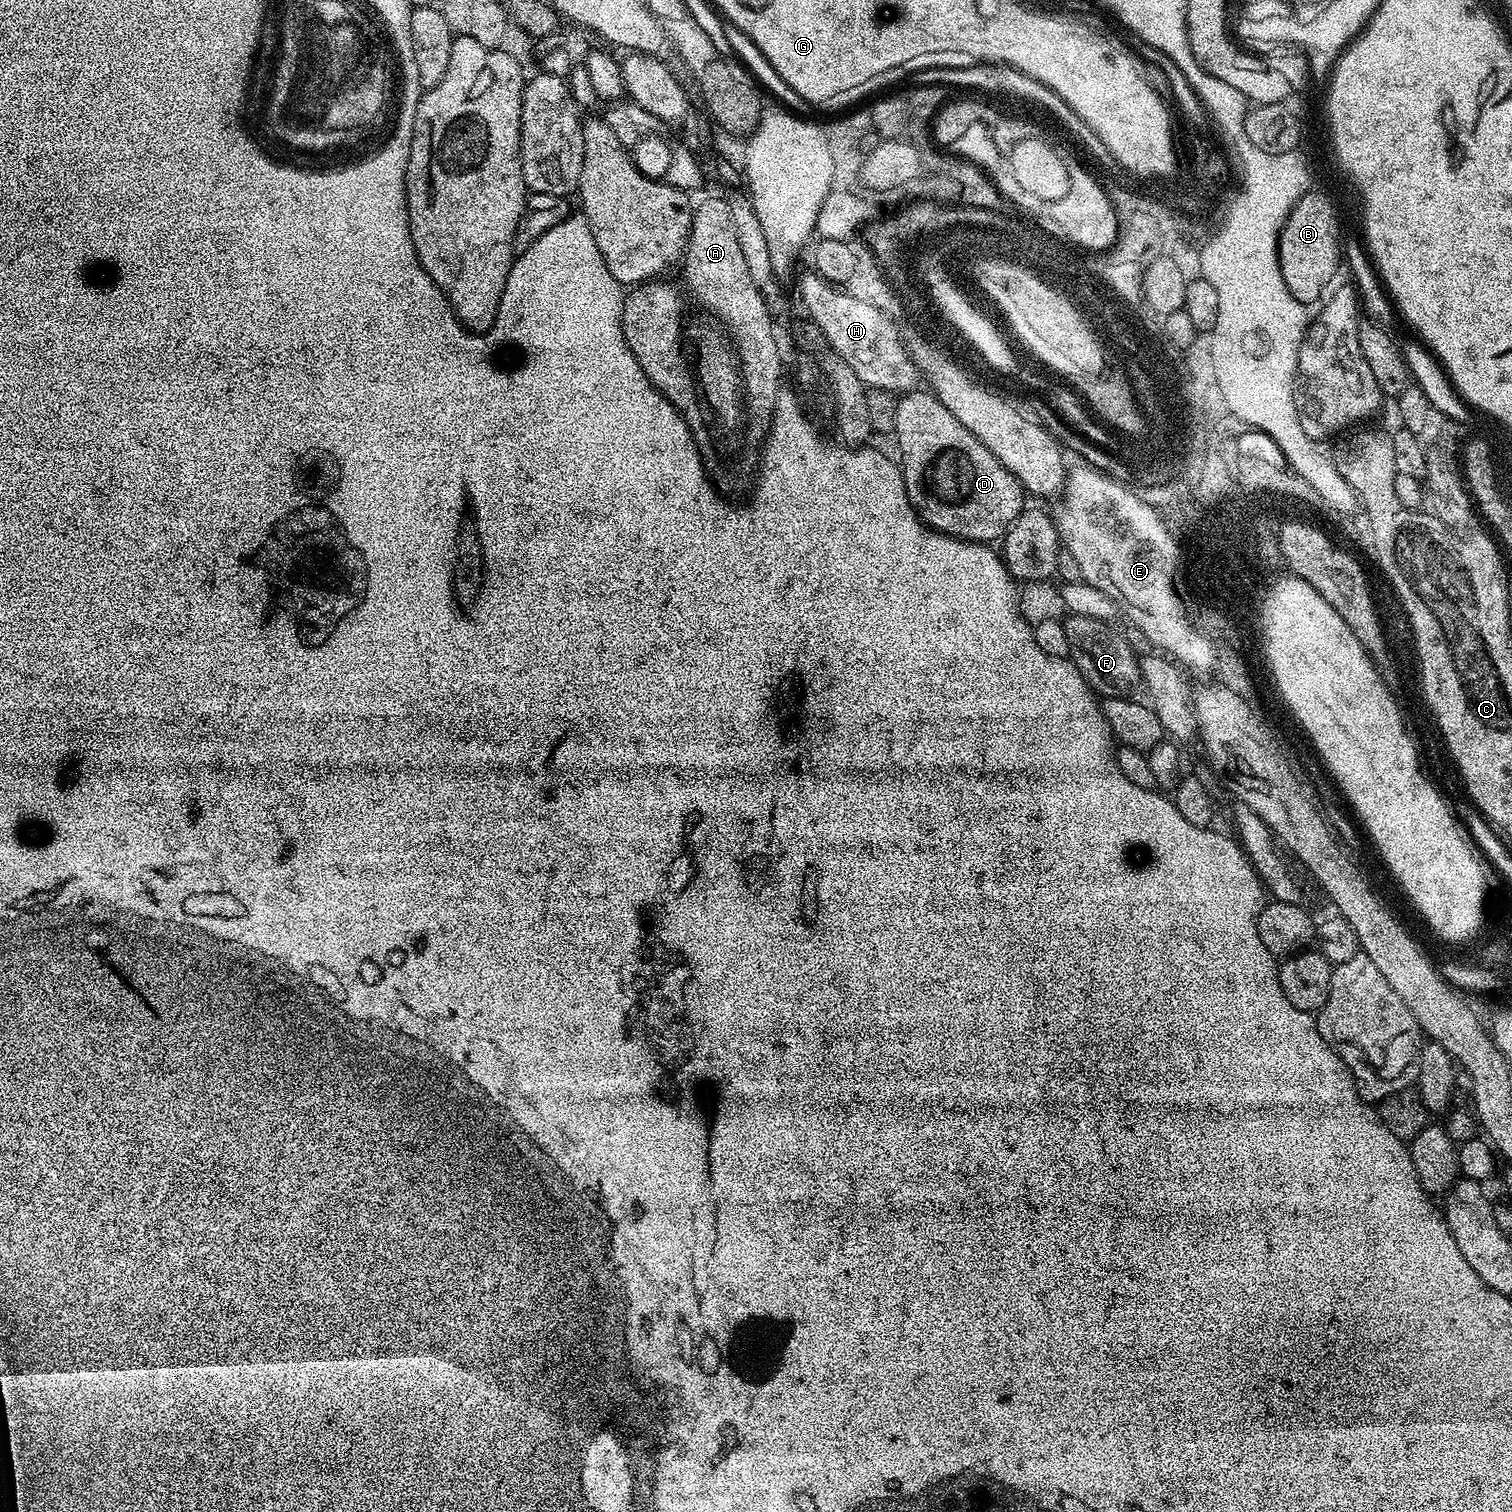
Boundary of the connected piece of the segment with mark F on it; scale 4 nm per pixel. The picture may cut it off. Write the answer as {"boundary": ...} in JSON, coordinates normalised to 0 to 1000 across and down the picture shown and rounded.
{"boundary":[[[706,406],[703,408],[702,412],[708,427],[706,436],[709,437],[710,440],[716,446],[716,448],[728,461],[748,458],[748,455],[755,452],[754,435],[746,426],[745,420],[741,419],[740,421],[735,416],[735,412],[722,408]]]}

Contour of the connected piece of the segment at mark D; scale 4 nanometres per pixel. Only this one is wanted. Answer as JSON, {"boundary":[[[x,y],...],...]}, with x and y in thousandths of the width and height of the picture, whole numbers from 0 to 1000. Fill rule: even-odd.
{"boundary":[[[604,258],[599,259],[593,265],[593,273],[591,274],[591,279],[593,280],[591,291],[595,296],[595,302],[594,301],[594,306],[598,313],[598,321],[601,325],[601,329],[606,337],[606,341],[609,342],[614,349],[624,352],[627,354],[632,354],[634,357],[644,357],[646,360],[653,360],[659,358],[663,355],[667,349],[673,343],[673,340],[679,335],[679,326],[677,322],[675,321],[675,317],[671,316],[671,313],[668,313],[668,311],[665,311],[665,308],[663,308],[663,306],[660,306],[660,303],[657,303],[657,300],[655,300],[655,298],[652,298],[652,295],[649,295],[649,292],[647,292],[647,290],[644,290],[642,287],[642,284],[639,284],[639,282],[636,282],[636,279],[634,279],[634,276],[631,276],[631,274],[628,274],[628,271],[626,271],[626,269],[623,269],[623,266],[620,262],[616,261],[616,259]],[[614,320],[620,320],[623,325],[627,325],[622,331],[619,331],[619,328],[616,325],[614,325]]]}

